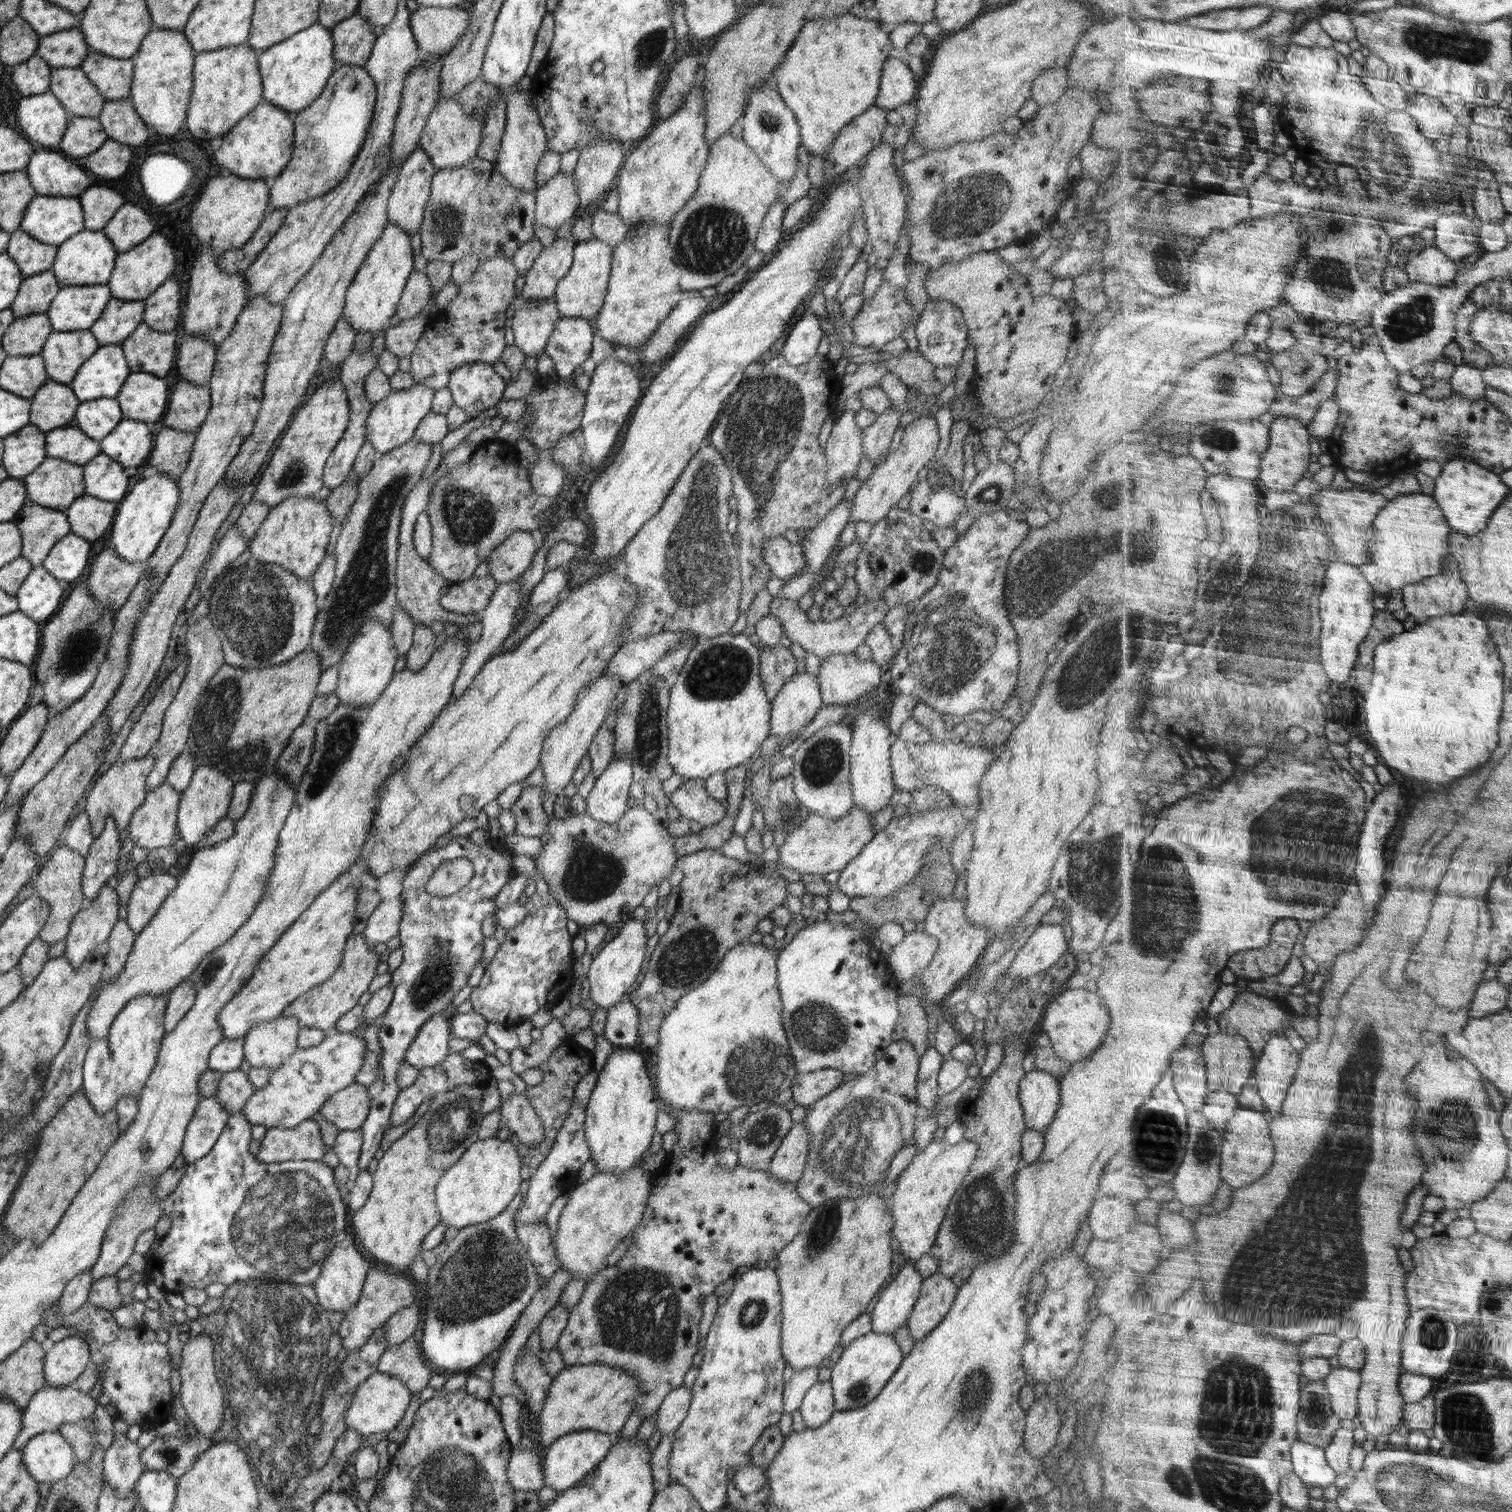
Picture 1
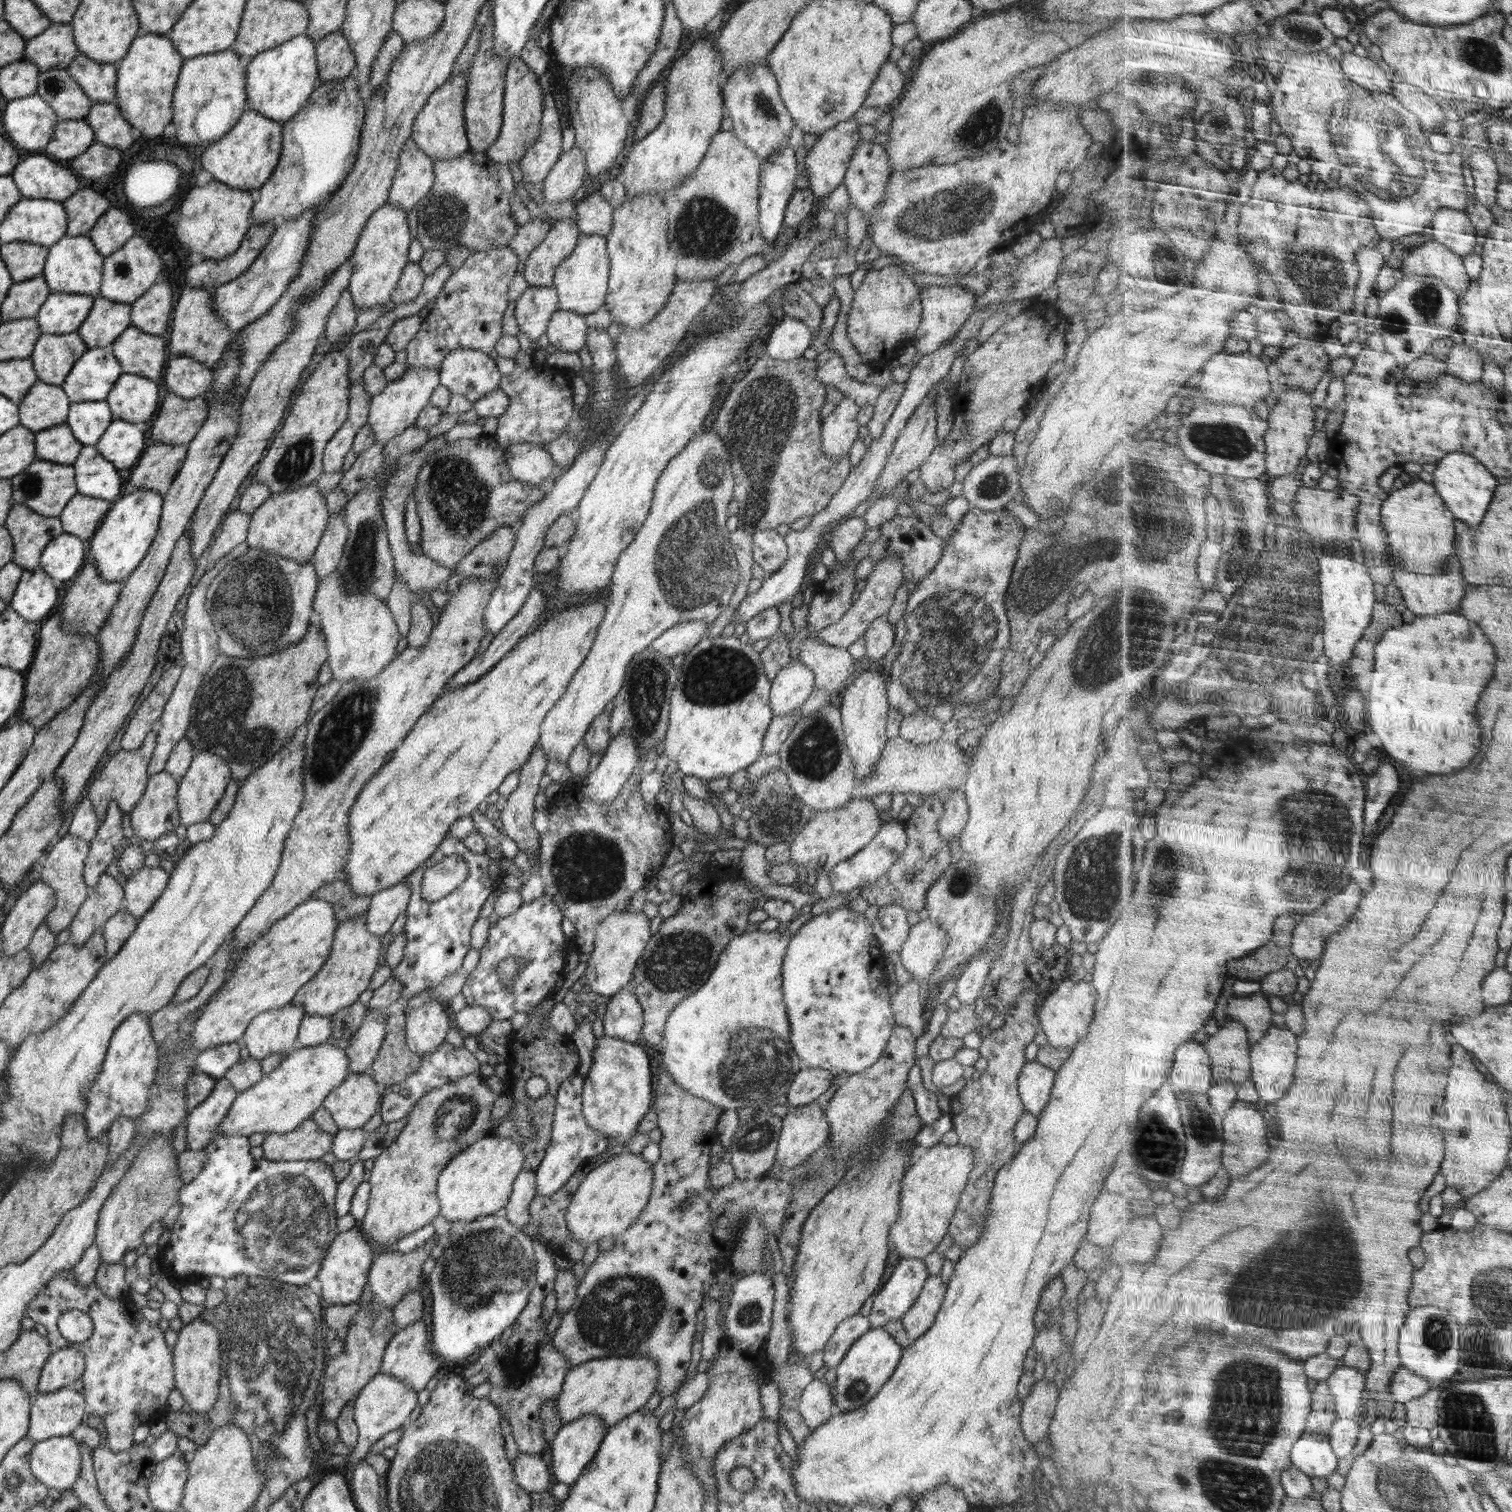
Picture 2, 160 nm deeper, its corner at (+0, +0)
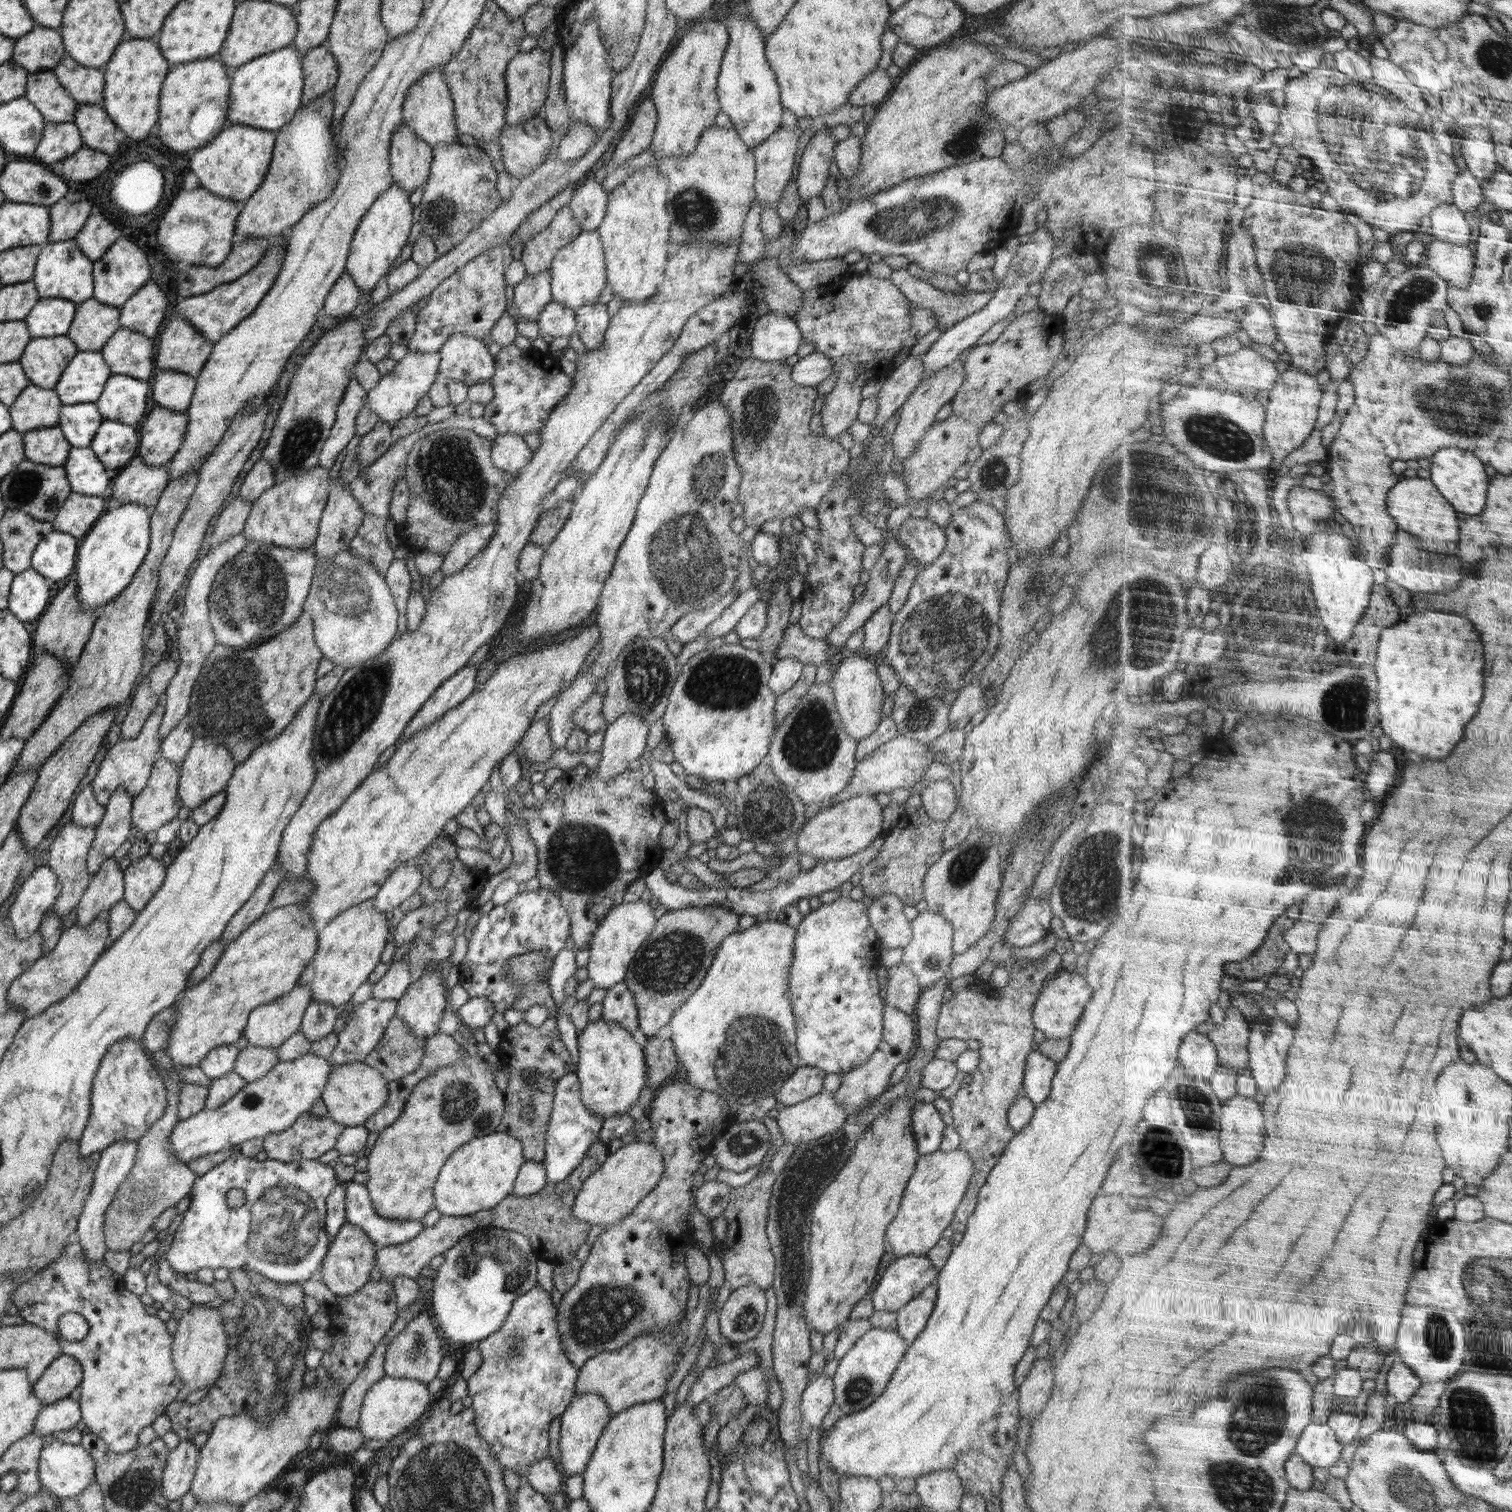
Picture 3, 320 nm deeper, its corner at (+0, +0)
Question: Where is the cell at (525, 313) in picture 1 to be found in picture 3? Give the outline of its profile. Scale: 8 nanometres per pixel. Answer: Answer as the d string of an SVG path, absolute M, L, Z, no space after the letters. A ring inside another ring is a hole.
M548 270L540 274L527 274L514 288L513 302L518 308L519 316L527 320L537 320L545 304L552 300Z

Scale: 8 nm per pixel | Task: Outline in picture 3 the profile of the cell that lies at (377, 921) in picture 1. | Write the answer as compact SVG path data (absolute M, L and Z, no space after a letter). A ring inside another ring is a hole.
M417 858L404 861L385 880L374 898L374 906L381 913L399 907L410 896L417 893L422 880L421 866Z

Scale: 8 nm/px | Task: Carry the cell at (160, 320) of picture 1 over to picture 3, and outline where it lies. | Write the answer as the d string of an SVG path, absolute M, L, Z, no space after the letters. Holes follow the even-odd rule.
M148 280L121 306L120 327L140 332L153 339L166 316L166 308L166 294Z

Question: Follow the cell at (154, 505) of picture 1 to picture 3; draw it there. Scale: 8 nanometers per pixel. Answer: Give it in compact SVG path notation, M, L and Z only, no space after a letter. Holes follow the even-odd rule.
M127 502L97 519L80 540L75 564L77 597L83 608L106 606L114 600L134 578L150 544L150 511L144 504Z

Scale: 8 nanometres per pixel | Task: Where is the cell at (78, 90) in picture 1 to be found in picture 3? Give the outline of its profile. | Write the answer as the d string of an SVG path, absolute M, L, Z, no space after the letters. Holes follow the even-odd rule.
M50 71L28 73L25 97L42 113L46 121L73 122L78 102Z

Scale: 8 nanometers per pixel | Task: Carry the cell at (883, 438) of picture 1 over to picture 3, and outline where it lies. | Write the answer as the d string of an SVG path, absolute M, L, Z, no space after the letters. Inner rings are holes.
M909 355L900 366L895 367L889 376L884 379L882 388L877 394L878 413L871 423L874 428L881 428L906 402L914 389L923 379L922 355Z

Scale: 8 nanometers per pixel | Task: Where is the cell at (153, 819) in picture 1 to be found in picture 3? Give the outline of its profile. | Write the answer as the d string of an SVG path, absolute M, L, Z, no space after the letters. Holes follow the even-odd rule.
M158 756L147 785L133 796L131 821L135 829L145 833L158 830L177 817L183 806L177 793L179 769Z

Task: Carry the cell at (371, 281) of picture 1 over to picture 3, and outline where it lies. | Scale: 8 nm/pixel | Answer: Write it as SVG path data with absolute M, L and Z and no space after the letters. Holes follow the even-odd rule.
M393 183L378 197L362 218L351 242L345 270L362 294L372 292L376 284L386 276L392 262L400 256L413 226L412 209L409 194Z

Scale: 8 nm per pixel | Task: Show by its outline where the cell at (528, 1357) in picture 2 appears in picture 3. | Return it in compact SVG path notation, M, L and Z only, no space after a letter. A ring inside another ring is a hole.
M538 1284L518 1296L502 1326L478 1343L482 1364L466 1380L466 1394L472 1396L477 1433L489 1444L497 1463L505 1470L517 1472L523 1483L526 1482L527 1468L533 1462L548 1458L550 1424L570 1404L575 1396L576 1381L579 1381L579 1369L568 1360L561 1345L557 1331L557 1307L554 1305L551 1294Z

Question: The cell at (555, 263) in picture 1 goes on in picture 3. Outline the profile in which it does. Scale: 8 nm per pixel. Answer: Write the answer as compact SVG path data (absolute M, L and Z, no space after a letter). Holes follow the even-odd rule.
M569 206L560 208L548 227L523 244L521 260L527 274L540 274L549 270L558 249L570 244L581 231Z

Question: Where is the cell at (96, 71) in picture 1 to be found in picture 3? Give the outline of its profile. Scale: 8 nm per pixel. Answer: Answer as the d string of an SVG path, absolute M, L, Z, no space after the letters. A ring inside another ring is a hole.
M64 54L51 71L76 102L101 106L105 85L102 67L88 68L77 63L70 55Z

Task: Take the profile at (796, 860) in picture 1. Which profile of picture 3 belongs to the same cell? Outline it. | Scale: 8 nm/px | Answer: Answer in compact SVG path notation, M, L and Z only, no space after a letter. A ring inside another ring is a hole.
M853 796L848 800L820 809L806 821L796 838L798 852L814 856L816 861L846 858L870 846L883 833L883 807L875 796Z

